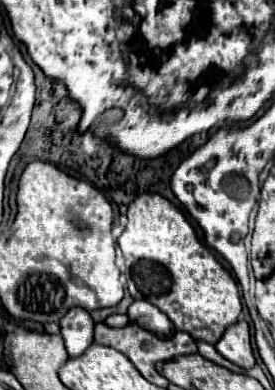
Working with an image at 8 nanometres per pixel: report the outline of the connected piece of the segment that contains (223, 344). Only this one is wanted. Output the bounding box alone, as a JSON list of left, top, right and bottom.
[215,322,255,370]

